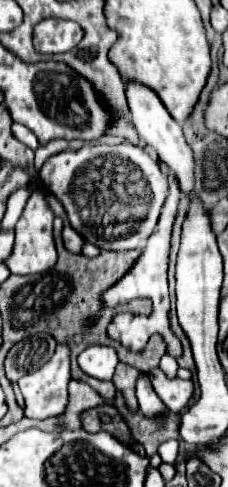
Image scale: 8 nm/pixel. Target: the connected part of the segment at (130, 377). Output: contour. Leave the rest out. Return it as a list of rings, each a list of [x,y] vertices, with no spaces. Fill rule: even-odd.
[[[117,364],[117,370],[115,370],[115,376],[113,376],[113,384],[117,388],[117,392],[123,394],[125,398],[125,404],[129,410],[139,410],[139,404],[137,404],[137,396],[135,396],[135,384],[137,384],[137,378],[139,378],[139,370],[135,370],[133,366],[127,366],[127,364]]]

